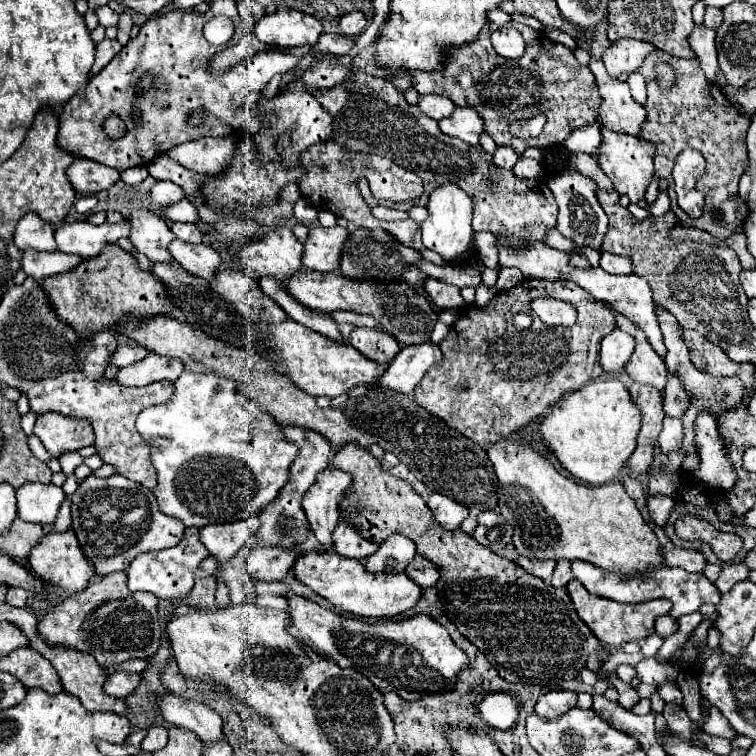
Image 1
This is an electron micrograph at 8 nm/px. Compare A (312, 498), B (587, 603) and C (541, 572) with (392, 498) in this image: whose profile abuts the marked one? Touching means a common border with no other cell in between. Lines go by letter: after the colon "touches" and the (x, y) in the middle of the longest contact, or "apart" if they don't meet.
A: touches (347, 487)
B: touches (582, 618)
C: touches (531, 573)

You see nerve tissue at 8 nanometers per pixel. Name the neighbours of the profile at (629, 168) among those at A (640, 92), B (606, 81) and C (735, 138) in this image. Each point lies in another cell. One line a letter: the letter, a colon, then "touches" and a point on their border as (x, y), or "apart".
A: apart
B: touches (618, 132)
C: touches (652, 154)

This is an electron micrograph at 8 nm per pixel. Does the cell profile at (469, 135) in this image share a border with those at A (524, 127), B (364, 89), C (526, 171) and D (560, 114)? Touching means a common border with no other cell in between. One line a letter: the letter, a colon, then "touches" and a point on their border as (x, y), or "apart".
A: apart
B: touches (454, 136)
C: apart
D: touches (475, 112)

